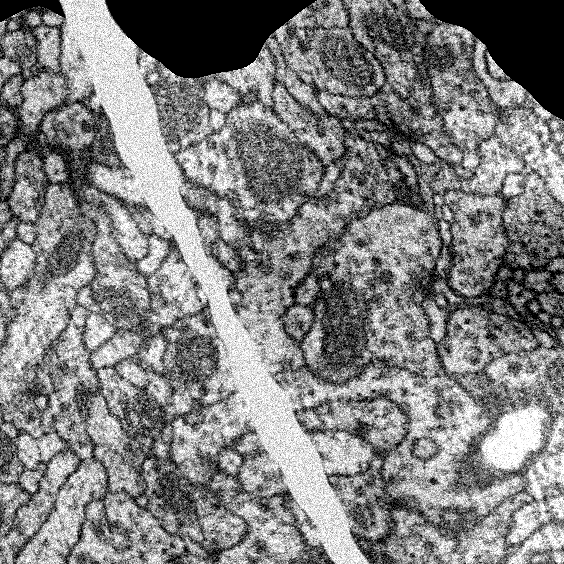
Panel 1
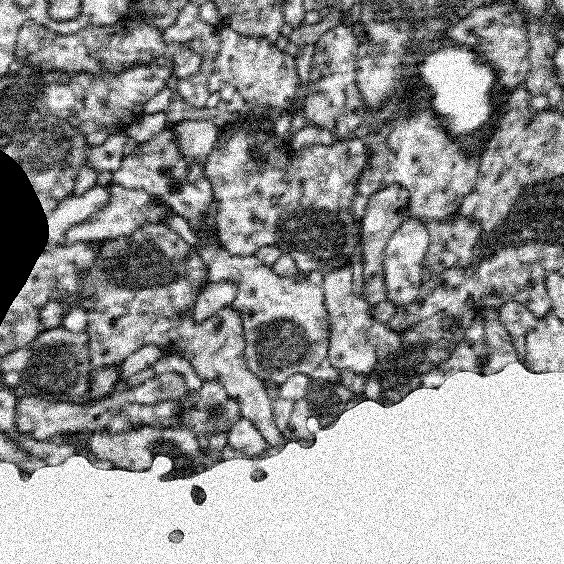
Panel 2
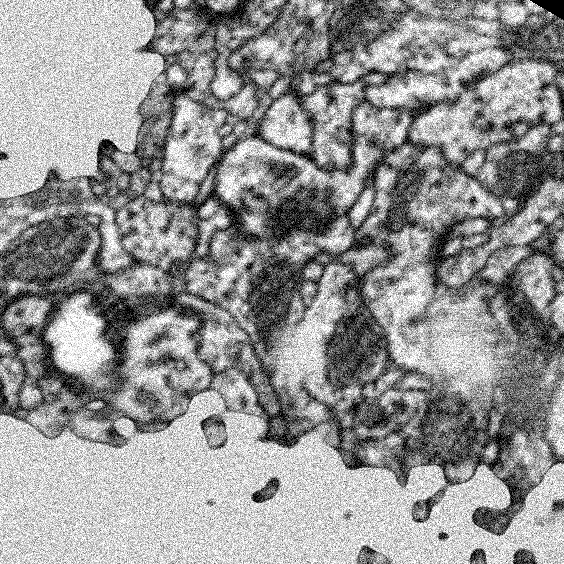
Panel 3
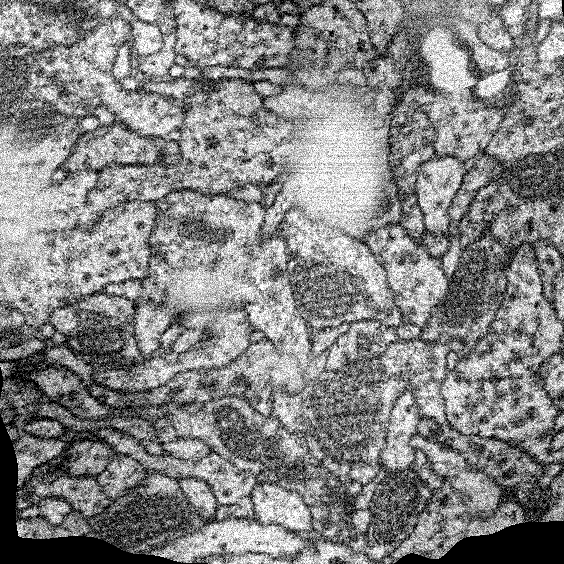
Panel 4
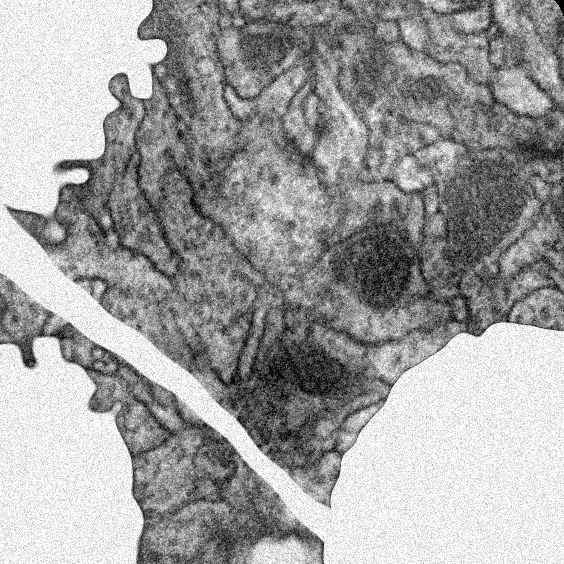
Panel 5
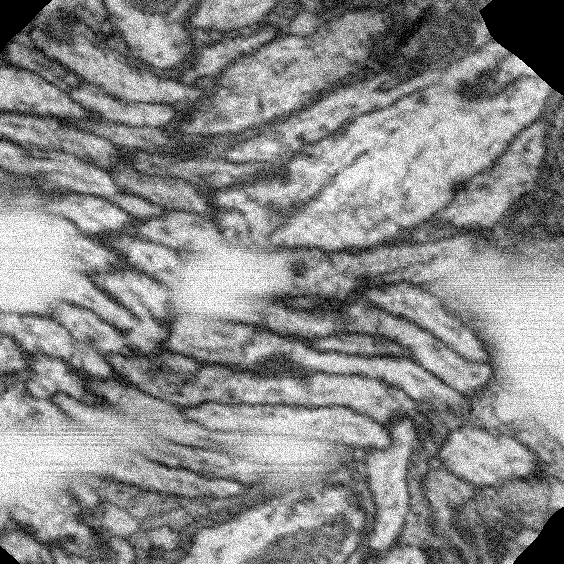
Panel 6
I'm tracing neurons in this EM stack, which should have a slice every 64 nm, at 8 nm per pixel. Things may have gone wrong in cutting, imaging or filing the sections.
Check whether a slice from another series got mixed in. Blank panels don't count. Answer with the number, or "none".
6

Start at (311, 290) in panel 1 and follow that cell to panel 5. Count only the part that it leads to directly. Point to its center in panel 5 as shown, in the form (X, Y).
(276, 327)

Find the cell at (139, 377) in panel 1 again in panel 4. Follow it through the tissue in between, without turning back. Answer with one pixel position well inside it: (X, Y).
(316, 367)

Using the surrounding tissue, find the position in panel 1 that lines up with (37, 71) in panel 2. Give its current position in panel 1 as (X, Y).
(429, 48)

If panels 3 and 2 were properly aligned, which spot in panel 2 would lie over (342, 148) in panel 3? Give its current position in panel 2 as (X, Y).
(181, 194)

